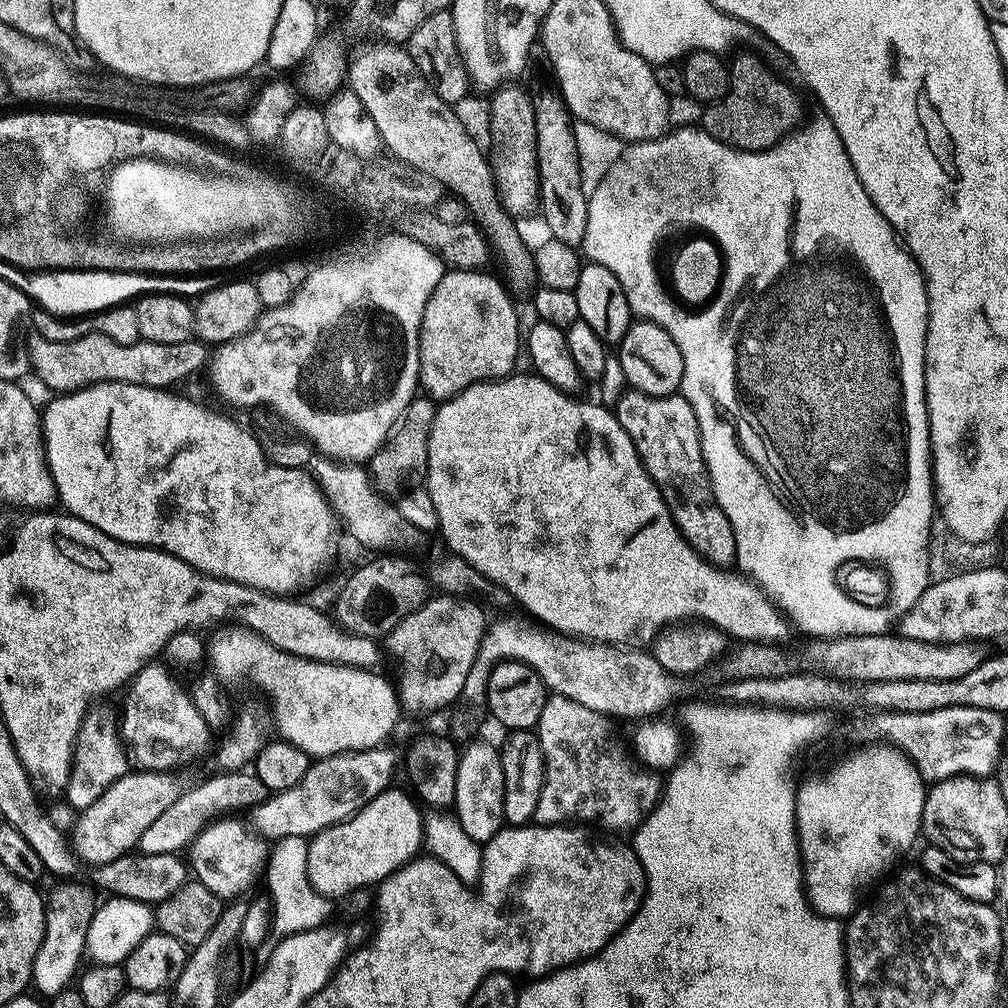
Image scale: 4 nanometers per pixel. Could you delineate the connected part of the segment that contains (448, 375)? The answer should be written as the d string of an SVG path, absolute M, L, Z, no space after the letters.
M445 271L434 294L426 302L426 310L420 327L420 384L433 401L443 402L457 396L475 384L485 380L498 380L501 376L513 375L516 359L522 356L522 328L516 313L513 293L503 283L499 284L487 271Z

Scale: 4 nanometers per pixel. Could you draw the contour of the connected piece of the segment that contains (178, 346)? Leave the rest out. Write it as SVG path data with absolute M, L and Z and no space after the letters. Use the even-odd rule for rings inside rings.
M92 332L70 342L50 342L33 335L30 340L31 371L56 394L76 392L91 384L126 382L134 386L171 389L172 384L192 376L210 360L210 348L197 338L186 342L150 342L141 338L136 344L114 342L102 334ZM209 352L209 354L208 354Z

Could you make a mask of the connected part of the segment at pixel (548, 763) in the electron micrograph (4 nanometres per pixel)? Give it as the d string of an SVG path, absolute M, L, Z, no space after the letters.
M549 695L534 729L544 755L544 785L534 817L537 825L575 822L620 834L616 832L639 828L656 809L662 791L661 777L646 770L635 772L628 765L619 742L612 737L612 724L609 717L586 710L579 702Z

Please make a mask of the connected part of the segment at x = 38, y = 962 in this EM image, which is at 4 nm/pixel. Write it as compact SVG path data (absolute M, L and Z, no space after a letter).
M64 882L61 888L56 888L46 900L46 915L44 917L44 937L42 946L34 958L31 983L36 984L35 991L41 997L51 998L59 995L69 987L68 984L77 979L81 971L80 959L85 959L88 946L88 923L96 913L97 905L92 904L92 896L83 888L80 882Z

